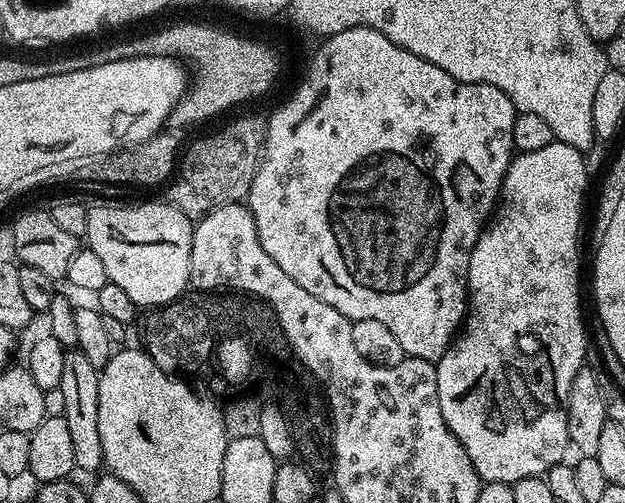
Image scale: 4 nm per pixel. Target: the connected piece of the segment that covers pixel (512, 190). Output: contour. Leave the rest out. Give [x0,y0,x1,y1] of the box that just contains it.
[435,141,588,484]

